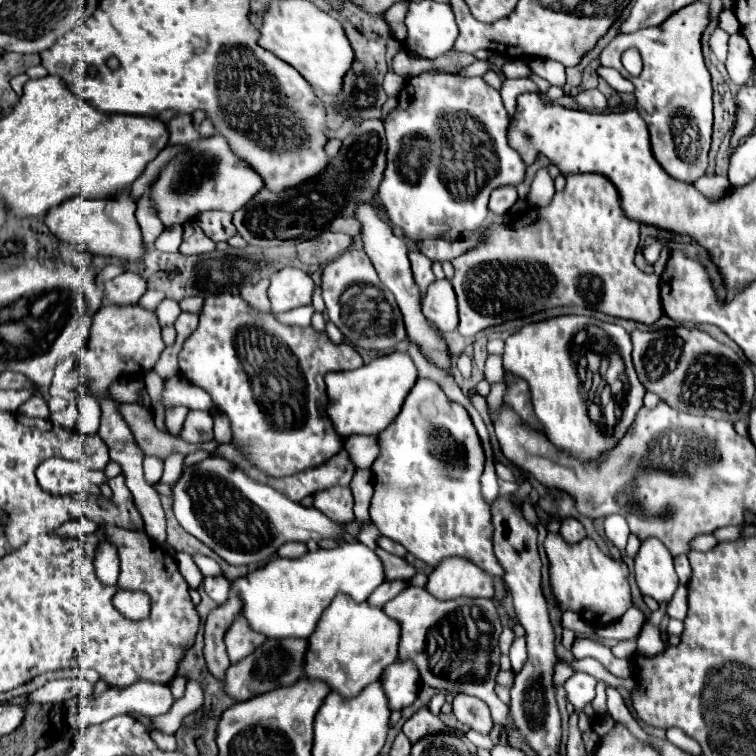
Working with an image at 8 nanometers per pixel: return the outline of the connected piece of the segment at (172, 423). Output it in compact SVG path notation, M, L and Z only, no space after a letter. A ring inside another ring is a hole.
M172 408L166 412L166 428L170 434L178 434L180 432L180 424L184 422L184 416L188 414L188 408Z

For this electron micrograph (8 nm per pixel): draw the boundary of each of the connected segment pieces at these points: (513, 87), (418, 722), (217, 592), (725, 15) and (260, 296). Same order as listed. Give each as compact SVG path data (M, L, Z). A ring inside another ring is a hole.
M506 78L504 84L502 84L502 100L504 100L504 106L508 108L508 115L510 118L514 116L514 110L516 110L516 96L525 92L534 92L540 94L536 84L530 80L530 78L518 78L518 80L510 80Z
M422 708L418 710L418 714L410 720L406 720L404 724L404 734L410 738L412 744L416 744L418 740L422 740L424 736L430 736L430 734L450 734L450 736L456 736L464 742L464 734L454 730L454 728L448 728L438 716L430 714L428 708Z
M206 576L204 578L204 590L216 604L224 604L228 600L230 582L224 576Z
M724 8L718 14L718 28L722 28L728 34L736 34L740 30L740 24L738 24L738 20L736 20L736 16L734 16L734 12L730 8Z
M260 280L258 284L248 284L242 288L240 296L244 296L244 300L256 308L262 308L262 310L270 310L270 300L268 300L268 286L270 286L270 280Z

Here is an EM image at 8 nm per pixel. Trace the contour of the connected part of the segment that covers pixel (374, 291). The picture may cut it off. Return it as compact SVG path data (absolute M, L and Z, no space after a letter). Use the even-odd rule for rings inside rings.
M348 250L338 260L326 264L322 268L320 288L322 288L322 298L326 304L328 318L332 324L340 328L346 342L368 350L392 352L396 344L406 340L400 308L392 292L384 288L384 284L380 282L366 252Z

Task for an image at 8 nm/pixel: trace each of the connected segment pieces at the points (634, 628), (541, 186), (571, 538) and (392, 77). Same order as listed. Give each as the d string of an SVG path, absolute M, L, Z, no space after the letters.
M632 606L614 624L600 628L598 636L612 638L612 640L618 640L618 642L620 640L632 640L632 638L636 638L640 634L640 628L642 628L644 620L646 620L644 612L640 608L636 608L636 606Z
M542 168L542 170L538 170L538 174L536 174L536 178L530 186L526 202L530 206L546 206L546 204L550 204L554 192L556 192L554 190L554 180L548 176L548 170Z
M564 518L564 520L562 520L560 534L562 534L562 538L564 538L568 544L576 544L576 542L580 542L582 538L586 538L586 530L584 530L584 526L582 526L576 518Z
M389 70L384 76L382 87L388 97L397 97L400 90L402 90L404 82L405 78L398 76L392 70Z

